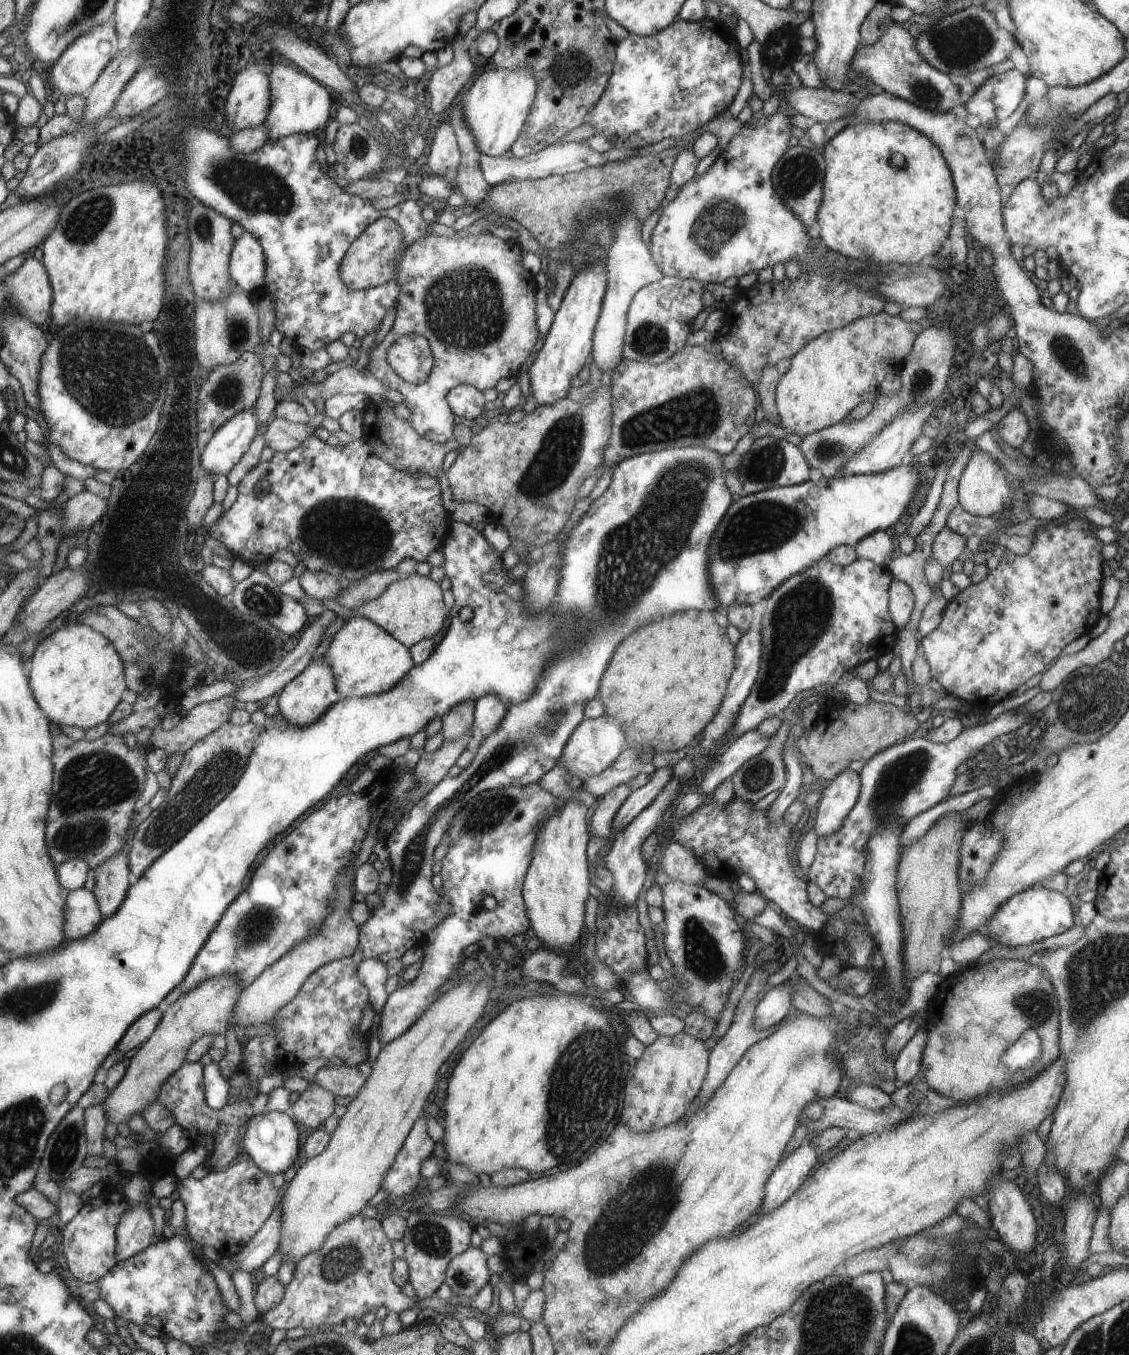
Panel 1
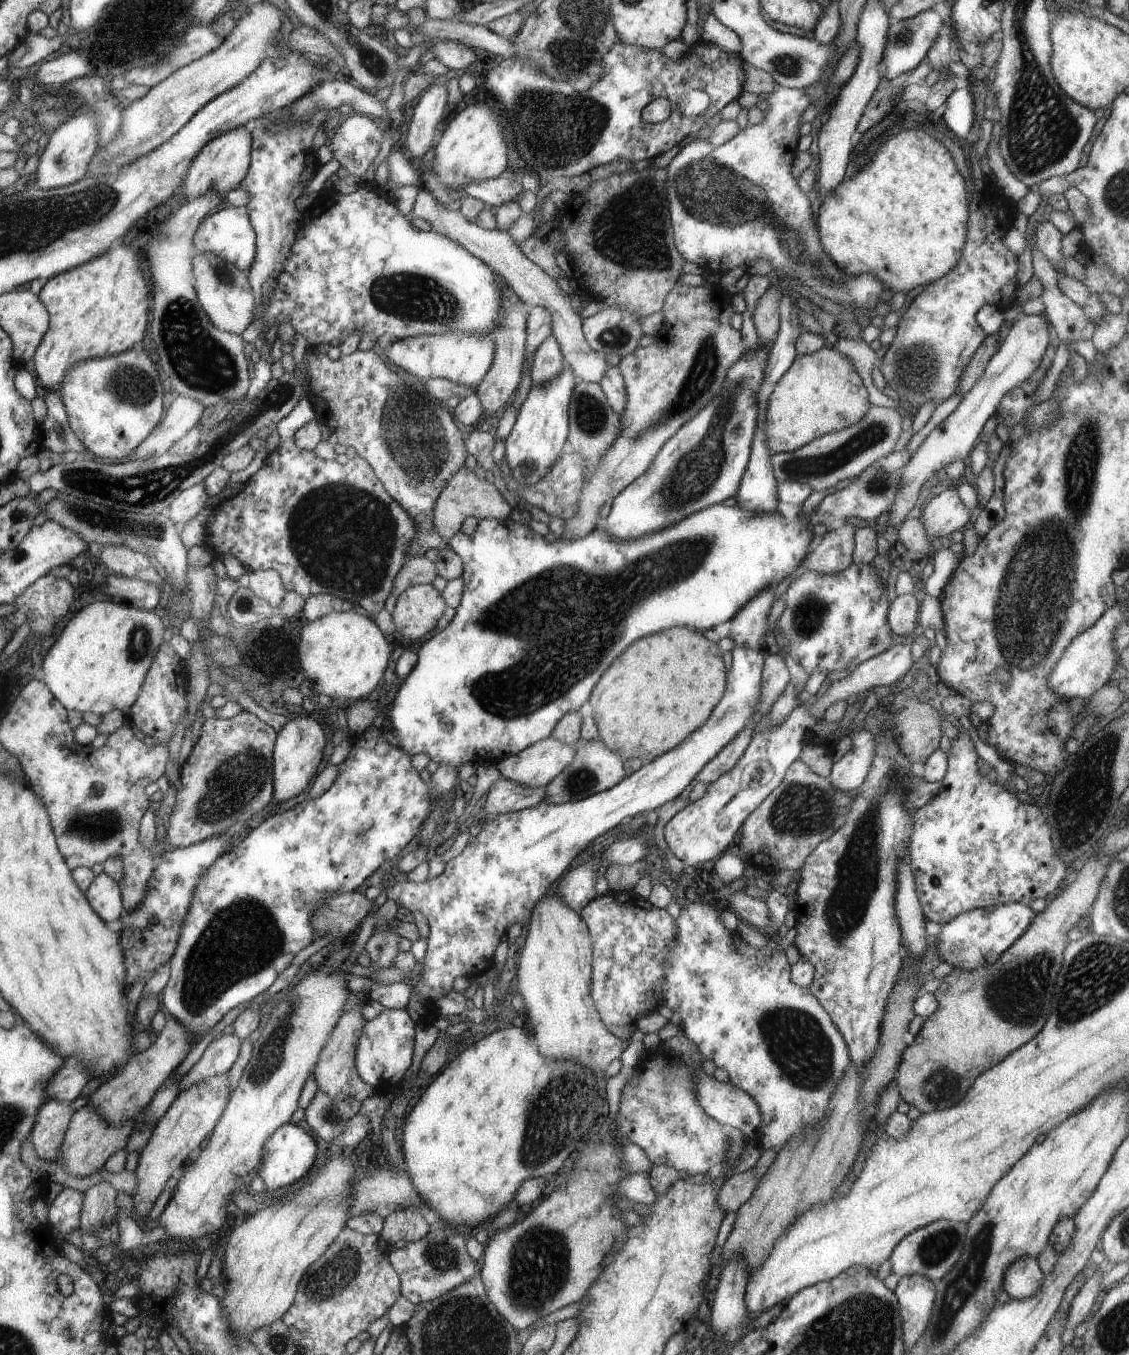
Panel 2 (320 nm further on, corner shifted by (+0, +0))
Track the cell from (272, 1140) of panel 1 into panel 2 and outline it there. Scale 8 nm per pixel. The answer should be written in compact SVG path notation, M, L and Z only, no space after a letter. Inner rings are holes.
M286 1123L282 1125L268 1141L265 1142L264 1153L261 1156L260 1178L265 1182L266 1190L278 1190L284 1186L290 1186L304 1180L304 1176L310 1172L318 1156L318 1148L310 1134L296 1126L296 1124Z

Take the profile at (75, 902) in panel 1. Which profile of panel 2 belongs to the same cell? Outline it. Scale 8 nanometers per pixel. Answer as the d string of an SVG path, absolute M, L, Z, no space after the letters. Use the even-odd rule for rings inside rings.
M102 872L94 877L93 884L84 893L106 922L118 918L125 910L120 884L109 874Z

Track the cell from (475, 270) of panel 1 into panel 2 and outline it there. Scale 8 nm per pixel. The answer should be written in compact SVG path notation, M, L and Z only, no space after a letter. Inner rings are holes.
M451 332L443 335L418 335L398 339L384 353L386 353L387 361L394 362L396 366L419 379L440 377L476 388L493 366L496 354L495 341L492 333L470 335L469 333Z

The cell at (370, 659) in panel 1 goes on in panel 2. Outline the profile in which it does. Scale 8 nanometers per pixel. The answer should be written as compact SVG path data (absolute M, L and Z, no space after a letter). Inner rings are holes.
M352 611L333 612L303 626L298 644L299 663L314 692L332 699L366 699L384 676L392 648L368 617Z

